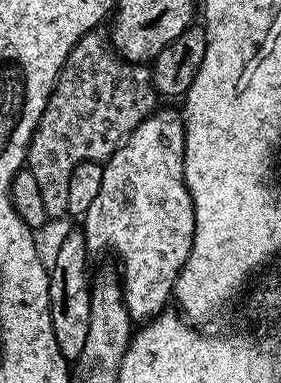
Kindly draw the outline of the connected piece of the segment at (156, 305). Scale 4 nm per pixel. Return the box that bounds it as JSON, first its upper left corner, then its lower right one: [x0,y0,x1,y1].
[83,109,195,321]

